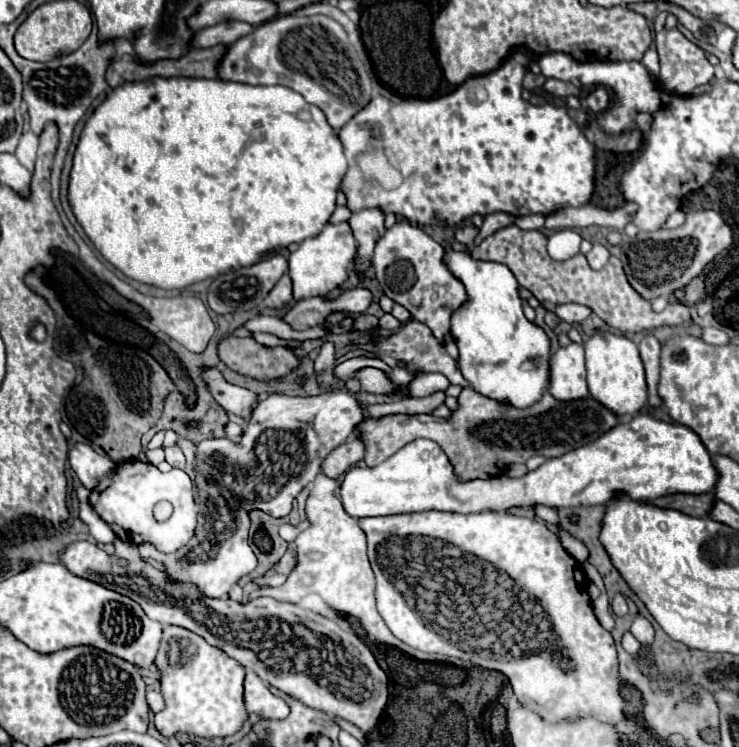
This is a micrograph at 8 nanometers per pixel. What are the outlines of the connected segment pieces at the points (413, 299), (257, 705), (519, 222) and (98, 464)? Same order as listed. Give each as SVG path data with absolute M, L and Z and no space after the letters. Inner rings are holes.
M398 221L380 237L372 257L372 267L382 291L392 301L404 305L414 319L426 323L438 339L450 333L450 313L466 301L464 285L442 263L442 251L442 245L420 227L410 225L408 221Z
M252 671L246 673L244 681L244 699L246 699L246 709L250 709L250 717L266 717L266 719L286 719L290 713L290 707L286 699L274 695L268 685Z
M526 215L517 217L515 225L522 230L539 230L544 226L545 220L543 215Z
M76 443L68 453L68 461L70 461L72 471L78 475L80 483L86 489L94 489L94 481L98 481L96 477L106 475L106 469L108 469L106 457L98 455L86 443Z

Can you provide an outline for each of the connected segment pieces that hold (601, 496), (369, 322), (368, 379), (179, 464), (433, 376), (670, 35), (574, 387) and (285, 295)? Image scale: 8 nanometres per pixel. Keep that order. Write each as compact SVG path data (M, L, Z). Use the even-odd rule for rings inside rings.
M636 415L634 419L618 423L610 433L604 433L598 437L598 441L584 445L582 449L576 449L574 453L566 453L556 459L548 459L544 465L540 465L536 471L526 473L518 479L508 479L504 475L482 479L482 481L468 481L460 483L454 477L454 471L450 469L450 461L446 461L446 453L434 445L430 439L418 439L410 445L402 447L398 453L394 453L390 459L386 459L382 465L376 467L352 467L340 489L340 497L344 503L344 509L352 517L382 517L382 515L396 515L396 513L416 513L416 511L450 511L450 513L480 513L480 511L494 511L494 509L508 509L508 507L520 507L520 505L548 505L548 507L586 507L586 505L606 505L610 503L616 493L624 491L630 499L636 501L652 501L658 497L674 495L674 493L690 493L700 495L706 491L712 491L718 483L720 475L714 465L714 459L710 457L708 449L700 441L700 437L686 425L678 423L666 423L660 419L654 419L650 415Z
M368 313L358 315L356 321L354 321L354 329L356 329L356 331L362 331L362 333L372 331L372 329L376 329L376 327L378 327L378 319L376 319L374 315L368 315Z
M366 367L366 369L360 369L356 373L356 377L360 379L362 389L368 391L368 393L384 393L384 395L390 395L394 391L392 383L386 381L386 375L380 369Z
M171 446L164 448L166 461L174 468L184 469L186 465L186 459L182 450L177 446Z
M426 373L426 375L420 375L418 379L412 381L410 385L410 395L412 397L428 397L436 391L446 391L450 385L450 381L440 375L440 373Z
M662 29L656 35L656 49L660 57L660 83L670 93L686 95L714 77L714 67L706 59L706 53L690 39L686 39L678 29Z
M580 343L564 345L550 355L548 391L560 401L572 401L588 395L584 349Z
M282 275L280 281L274 285L274 289L264 299L264 305L270 309L282 309L292 301L292 281L288 275Z

